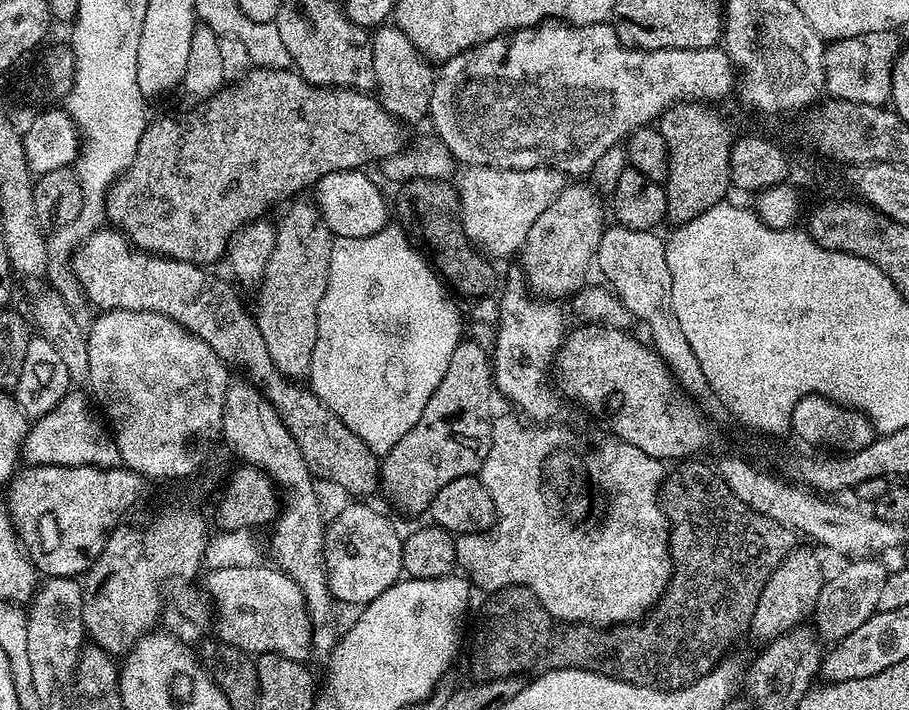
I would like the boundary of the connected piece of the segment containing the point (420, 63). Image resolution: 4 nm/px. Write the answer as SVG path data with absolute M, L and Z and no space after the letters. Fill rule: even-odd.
M381 26L371 33L375 91L380 105L405 125L416 124L428 116L436 72L427 56L416 49L416 41L406 38L395 26ZM389 27L389 28L388 28ZM432 67L432 68L431 68Z

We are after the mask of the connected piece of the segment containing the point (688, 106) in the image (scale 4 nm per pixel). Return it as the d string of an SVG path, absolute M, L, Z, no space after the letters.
M681 102L664 111L658 121L670 158L664 193L668 195L667 219L679 226L698 218L710 206L721 203L732 188L730 150L734 133L728 129L724 116L708 102Z

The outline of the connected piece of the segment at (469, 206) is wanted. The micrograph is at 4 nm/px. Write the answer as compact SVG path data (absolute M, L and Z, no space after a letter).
M473 164L463 171L464 177L458 180L462 226L468 239L492 258L515 257L519 253L526 234L530 234L530 226L558 198L566 183L565 173L553 168L514 170Z

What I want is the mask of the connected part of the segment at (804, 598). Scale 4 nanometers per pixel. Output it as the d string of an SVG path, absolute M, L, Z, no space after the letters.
M793 547L791 554L770 574L770 582L762 586L758 606L754 606L750 636L759 642L767 642L801 627L816 609L818 594L822 590L826 572L820 569L820 560L808 548Z

